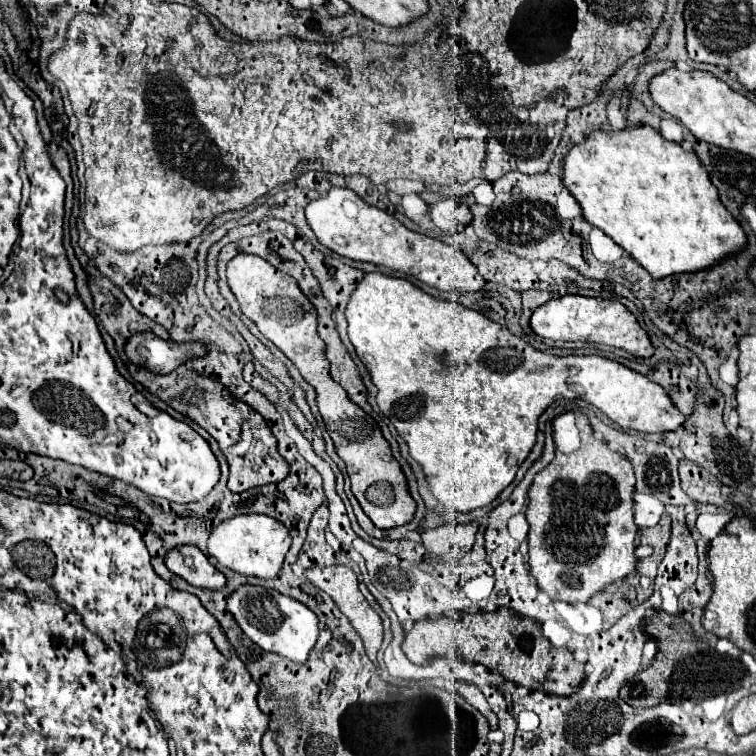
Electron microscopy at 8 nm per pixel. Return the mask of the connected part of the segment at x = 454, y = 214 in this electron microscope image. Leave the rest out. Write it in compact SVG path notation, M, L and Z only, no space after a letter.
M441 199L433 205L429 205L429 215L443 233L453 233L465 225L471 223L473 215L465 203L459 203L455 199Z

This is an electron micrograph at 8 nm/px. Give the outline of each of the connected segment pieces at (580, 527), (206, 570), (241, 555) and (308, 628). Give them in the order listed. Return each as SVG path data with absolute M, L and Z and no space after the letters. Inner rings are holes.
M577 411L577 427L581 431L581 449L573 453L557 453L555 459L535 475L529 489L527 521L531 525L529 541L529 565L541 591L551 599L579 603L589 601L595 593L603 591L607 585L625 579L635 571L635 537L637 525L633 521L633 489L635 475L631 461L617 451L611 451L605 441L593 437L589 419L585 413Z
M183 545L167 551L165 565L175 575L183 577L187 583L203 589L221 589L225 585L225 575L215 569L207 555L203 555L195 545Z
M235 515L221 521L209 535L209 555L215 557L223 567L229 567L243 575L275 577L281 569L285 553L289 551L291 535L289 529L269 515Z
M249 583L239 585L229 597L225 597L225 601L227 601L227 609L235 617L241 631L263 651L273 651L295 663L307 661L309 651L317 643L319 629L317 629L317 615L311 609L307 609L303 603L275 589L255 587Z

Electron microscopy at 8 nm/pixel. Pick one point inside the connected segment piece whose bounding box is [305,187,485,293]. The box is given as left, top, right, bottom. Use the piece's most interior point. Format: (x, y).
(340, 220)

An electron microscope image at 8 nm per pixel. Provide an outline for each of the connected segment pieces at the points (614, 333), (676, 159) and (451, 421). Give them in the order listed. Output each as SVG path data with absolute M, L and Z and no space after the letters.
M565 295L561 299L549 301L535 309L531 317L531 327L539 337L561 339L561 341L593 341L603 345L613 345L625 349L637 357L651 357L655 347L649 341L649 335L641 329L635 315L621 305L619 301L591 299L581 295Z
M651 127L593 131L587 141L569 149L565 157L565 187L579 201L585 221L609 235L655 279L709 269L747 247L743 227L719 201L719 193L697 155L685 153L679 143L667 141Z
M367 273L363 277L363 281L357 285L357 289L351 295L351 301L347 305L347 323L349 323L349 339L355 345L355 351L359 355L359 359L365 363L365 367L371 373L373 383L379 389L377 395L377 405L379 409L391 419L391 423L397 427L399 435L407 441L409 445L409 453L411 457L423 467L423 473L429 481L429 489L431 493L445 505L455 509L457 513L467 513L473 511L477 507L485 507L489 503L493 503L497 499L497 495L515 479L515 473L519 469L519 465L525 461L525 457L529 455L529 451L533 449L535 441L537 441L537 421L541 417L541 413L557 399L577 399L581 397L583 401L593 403L597 409L601 409L611 421L615 421L619 427L623 429L635 429L641 433L663 433L663 431L645 431L645 429L665 429L665 431L675 431L679 425L683 425L683 421L687 419L683 413L679 413L679 409L675 409L671 397L667 395L667 391L647 379L645 375L609 361L605 357L599 355L567 355L567 357L557 357L545 351L539 351L535 347L531 347L529 343L525 343L521 337L513 335L507 327L501 327L499 323L483 317L479 311L475 309L467 309L461 303L453 303L453 301L445 301L445 299L435 299L431 295L427 295L425 291L421 291L419 287L415 287L411 281L407 279L399 279L399 277L387 277L383 273Z

